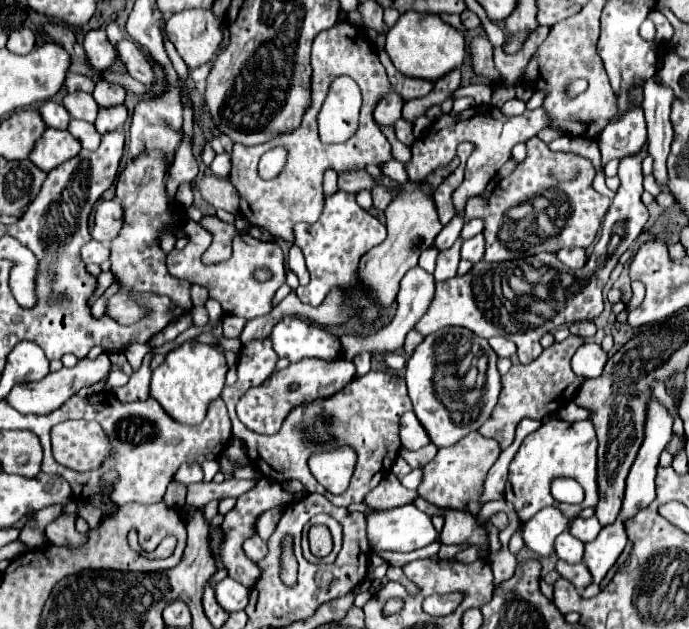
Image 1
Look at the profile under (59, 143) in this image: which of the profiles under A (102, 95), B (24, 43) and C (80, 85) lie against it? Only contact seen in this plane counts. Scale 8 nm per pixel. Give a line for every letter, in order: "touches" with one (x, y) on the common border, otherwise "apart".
A: apart
B: apart
C: apart

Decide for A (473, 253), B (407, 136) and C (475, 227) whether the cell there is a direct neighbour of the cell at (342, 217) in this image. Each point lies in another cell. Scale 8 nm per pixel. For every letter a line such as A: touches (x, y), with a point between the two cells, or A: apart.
A: apart
B: apart
C: apart

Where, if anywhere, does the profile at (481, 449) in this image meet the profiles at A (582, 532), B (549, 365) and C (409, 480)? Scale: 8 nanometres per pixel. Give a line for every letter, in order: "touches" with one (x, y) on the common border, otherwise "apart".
A: apart
B: touches (490, 438)
C: touches (421, 479)

